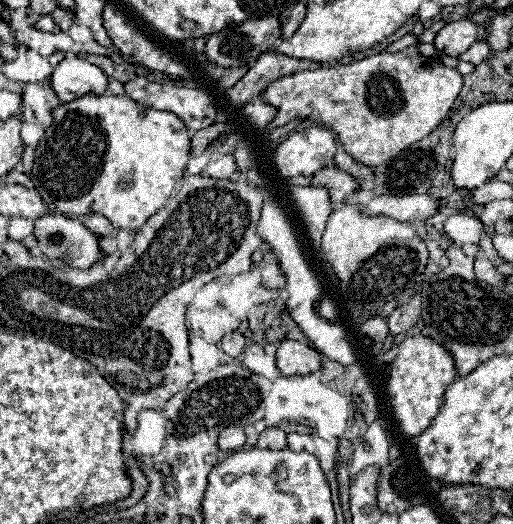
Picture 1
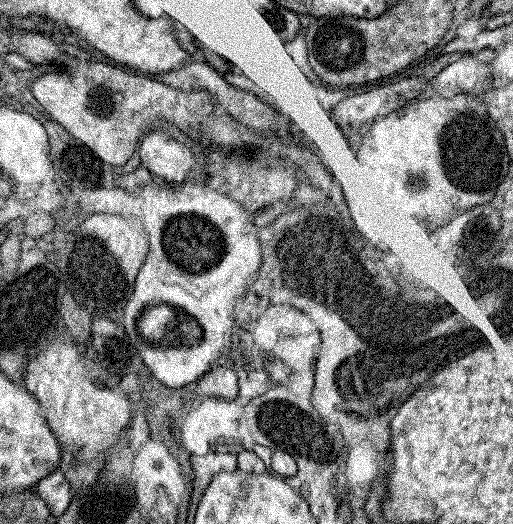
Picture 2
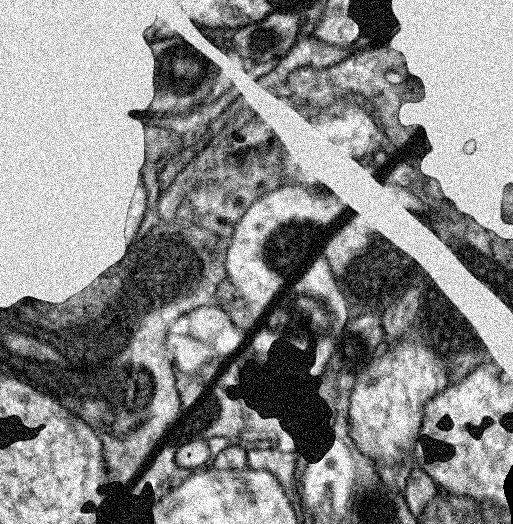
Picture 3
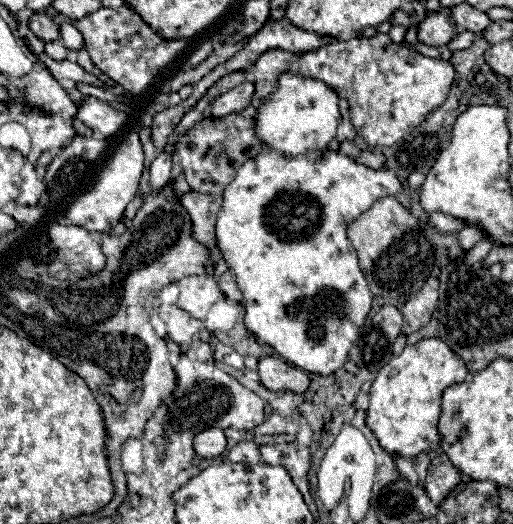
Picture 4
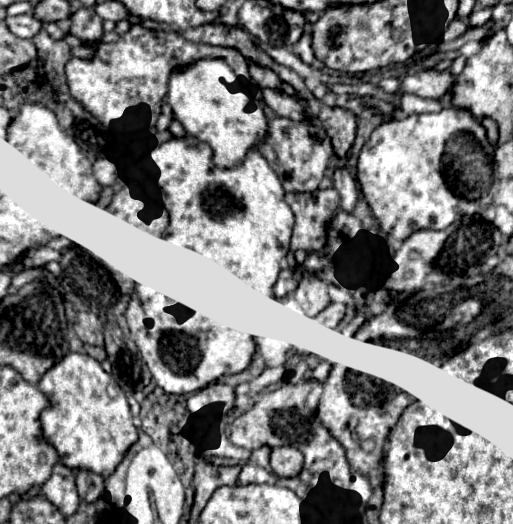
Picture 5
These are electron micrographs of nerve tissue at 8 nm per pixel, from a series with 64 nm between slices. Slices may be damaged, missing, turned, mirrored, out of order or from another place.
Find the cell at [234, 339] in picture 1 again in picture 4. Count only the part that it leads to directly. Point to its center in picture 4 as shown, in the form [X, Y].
[203, 352]

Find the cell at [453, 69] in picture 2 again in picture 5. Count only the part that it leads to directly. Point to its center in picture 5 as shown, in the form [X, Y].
[428, 84]

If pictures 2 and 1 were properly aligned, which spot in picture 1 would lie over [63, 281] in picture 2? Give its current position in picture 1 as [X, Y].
[425, 287]

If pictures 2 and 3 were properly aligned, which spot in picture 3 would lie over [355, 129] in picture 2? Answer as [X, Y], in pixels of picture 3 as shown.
[151, 164]

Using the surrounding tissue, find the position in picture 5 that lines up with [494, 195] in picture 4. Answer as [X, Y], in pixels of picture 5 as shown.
[0, 218]

